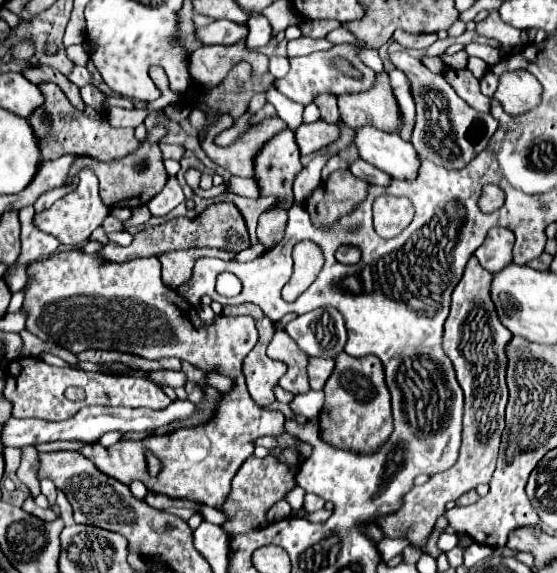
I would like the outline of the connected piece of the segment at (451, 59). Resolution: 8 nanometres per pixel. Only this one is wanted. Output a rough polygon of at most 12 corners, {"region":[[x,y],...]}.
{"region":[[466,51],[456,55],[442,55],[442,61],[466,69],[468,55]]}

